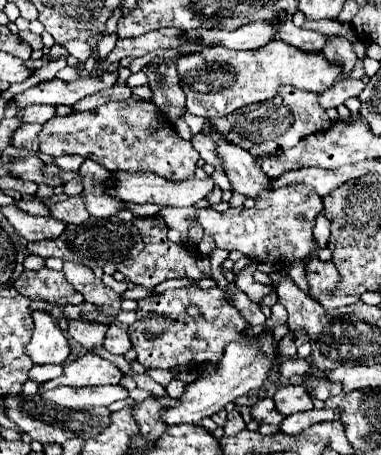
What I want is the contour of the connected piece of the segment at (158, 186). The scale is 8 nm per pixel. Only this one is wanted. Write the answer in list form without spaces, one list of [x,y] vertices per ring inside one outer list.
[[[115,172],[119,184],[109,190],[111,196],[119,196],[123,200],[129,200],[133,204],[157,204],[157,206],[193,206],[201,198],[205,198],[213,188],[215,180],[209,176],[205,180],[199,180],[195,176],[187,180],[169,180],[161,178],[157,174],[147,174],[147,172]]]

